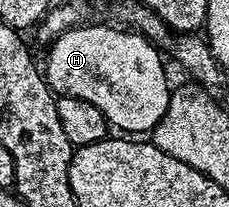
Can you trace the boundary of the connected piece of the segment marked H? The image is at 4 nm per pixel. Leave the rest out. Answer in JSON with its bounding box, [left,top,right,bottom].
[43,25,172,135]

